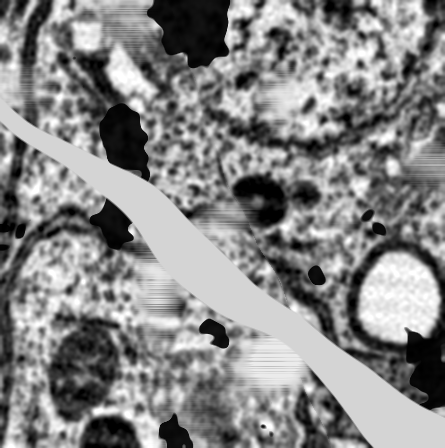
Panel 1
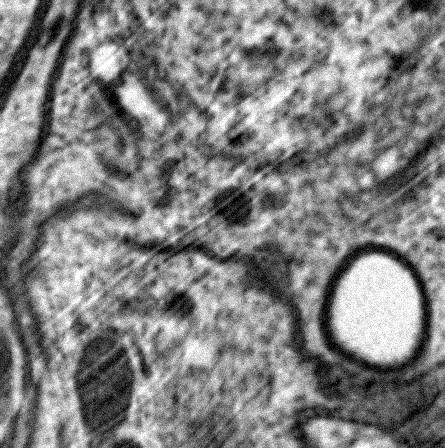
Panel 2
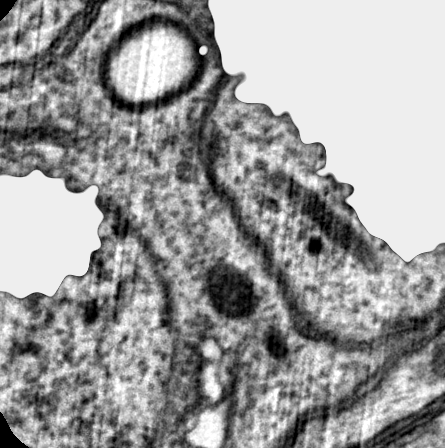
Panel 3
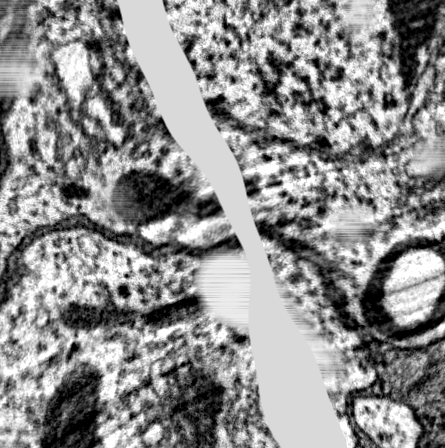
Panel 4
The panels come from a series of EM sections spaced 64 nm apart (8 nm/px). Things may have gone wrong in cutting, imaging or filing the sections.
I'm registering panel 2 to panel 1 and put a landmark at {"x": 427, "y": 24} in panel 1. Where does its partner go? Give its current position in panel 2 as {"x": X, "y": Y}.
{"x": 414, "y": 23}

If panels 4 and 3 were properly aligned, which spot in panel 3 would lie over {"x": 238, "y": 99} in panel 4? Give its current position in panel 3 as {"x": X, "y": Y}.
{"x": 150, "y": 312}

